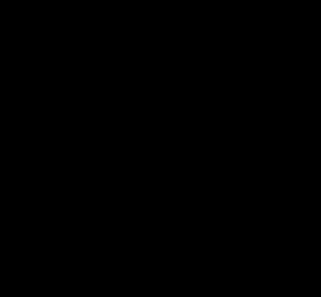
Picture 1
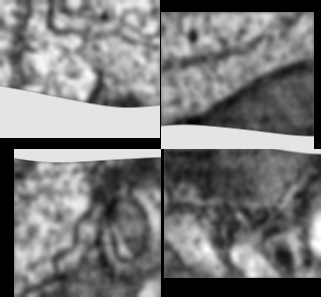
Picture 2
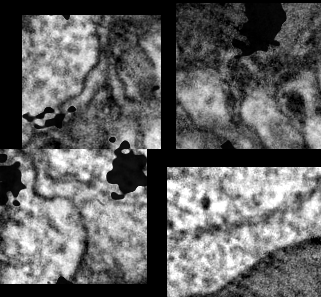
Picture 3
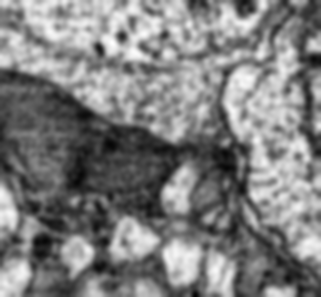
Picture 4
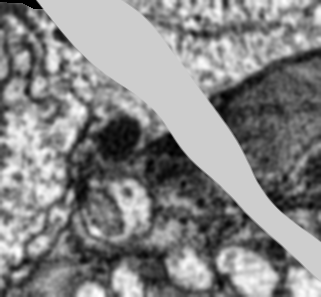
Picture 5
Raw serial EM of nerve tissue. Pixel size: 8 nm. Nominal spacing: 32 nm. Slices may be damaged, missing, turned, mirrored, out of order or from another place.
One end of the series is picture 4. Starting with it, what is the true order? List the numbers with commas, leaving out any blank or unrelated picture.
4, 3, 2, 5

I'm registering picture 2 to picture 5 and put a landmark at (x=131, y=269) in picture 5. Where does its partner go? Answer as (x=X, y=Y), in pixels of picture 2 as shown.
(x=156, y=289)

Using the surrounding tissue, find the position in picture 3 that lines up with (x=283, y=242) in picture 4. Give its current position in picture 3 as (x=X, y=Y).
(x=59, y=108)

